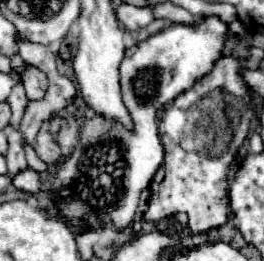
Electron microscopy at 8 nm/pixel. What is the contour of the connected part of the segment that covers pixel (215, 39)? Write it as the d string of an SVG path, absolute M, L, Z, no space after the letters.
M205 17L195 25L171 25L125 51L121 63L121 93L133 119L133 129L125 129L119 121L95 113L85 119L79 129L81 145L57 165L51 185L53 209L47 211L49 215L63 221L71 217L71 225L77 233L101 227L123 231L131 225L141 191L149 187L149 179L153 179L157 167L163 163L157 113L213 69L213 63L221 57L229 31L241 37L247 35L239 21L225 25L217 17Z

